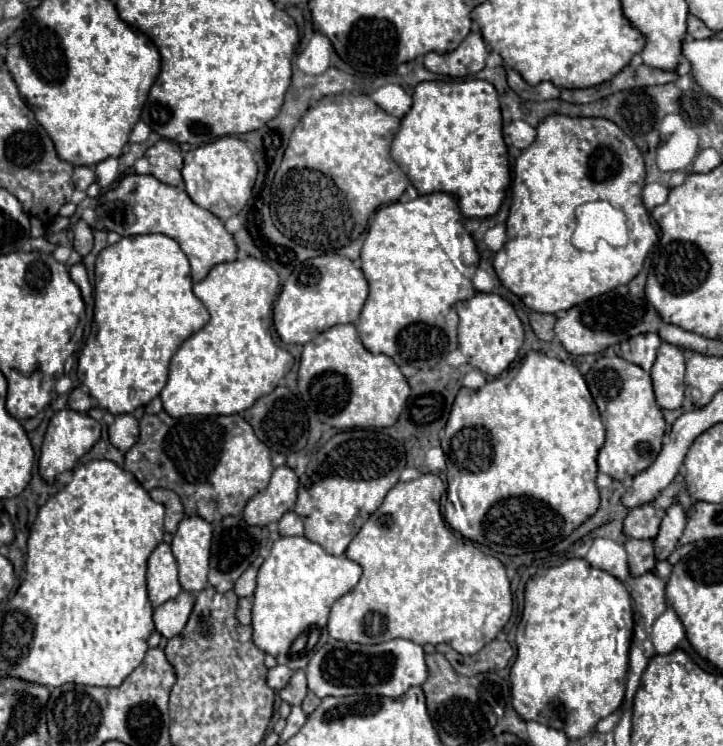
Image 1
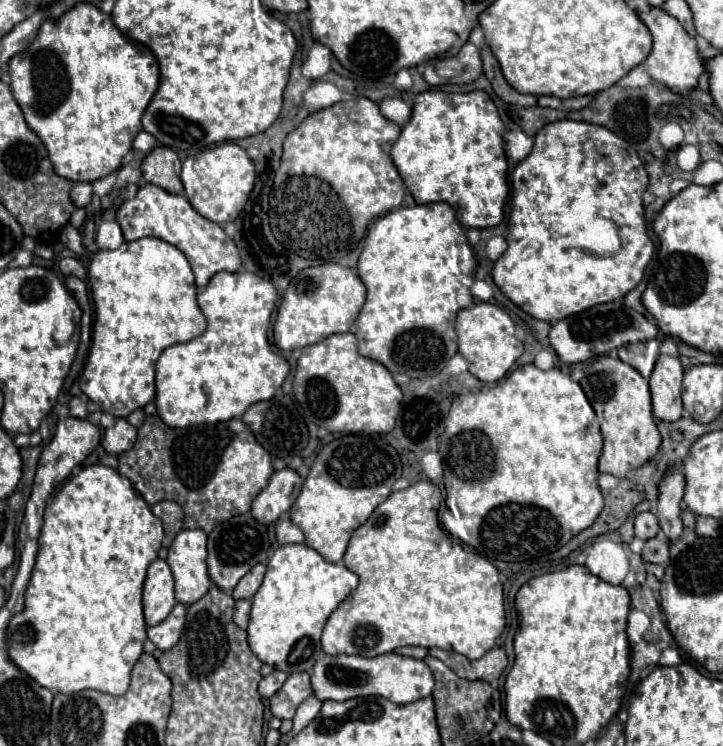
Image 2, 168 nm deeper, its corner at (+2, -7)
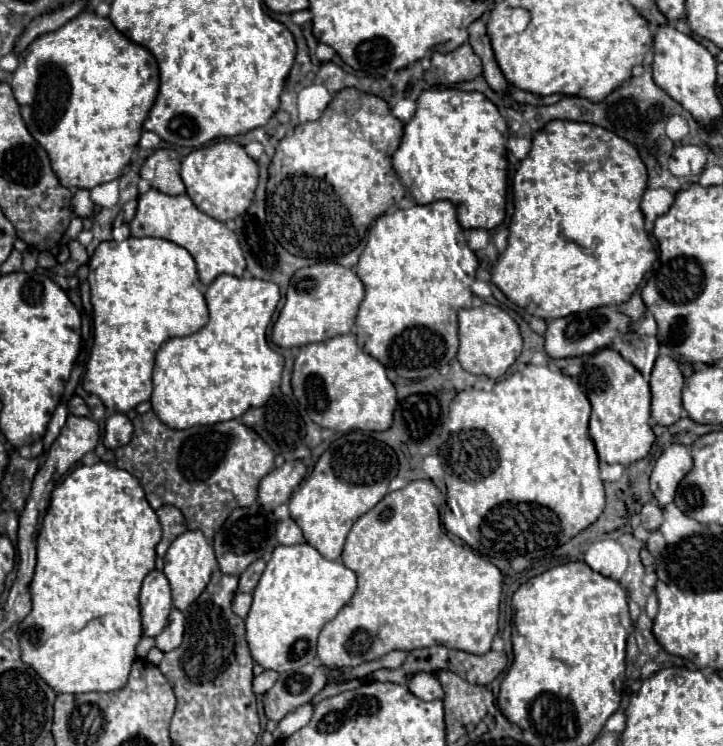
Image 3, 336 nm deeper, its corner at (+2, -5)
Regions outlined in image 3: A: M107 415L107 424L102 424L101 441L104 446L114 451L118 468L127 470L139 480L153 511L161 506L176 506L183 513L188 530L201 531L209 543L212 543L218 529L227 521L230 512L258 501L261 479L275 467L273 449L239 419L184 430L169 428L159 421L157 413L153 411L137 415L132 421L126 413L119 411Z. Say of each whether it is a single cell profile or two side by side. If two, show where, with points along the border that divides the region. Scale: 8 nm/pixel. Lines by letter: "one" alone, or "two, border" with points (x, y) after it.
A: two, border (132, 421), (133, 429), (130, 440), (113, 450)

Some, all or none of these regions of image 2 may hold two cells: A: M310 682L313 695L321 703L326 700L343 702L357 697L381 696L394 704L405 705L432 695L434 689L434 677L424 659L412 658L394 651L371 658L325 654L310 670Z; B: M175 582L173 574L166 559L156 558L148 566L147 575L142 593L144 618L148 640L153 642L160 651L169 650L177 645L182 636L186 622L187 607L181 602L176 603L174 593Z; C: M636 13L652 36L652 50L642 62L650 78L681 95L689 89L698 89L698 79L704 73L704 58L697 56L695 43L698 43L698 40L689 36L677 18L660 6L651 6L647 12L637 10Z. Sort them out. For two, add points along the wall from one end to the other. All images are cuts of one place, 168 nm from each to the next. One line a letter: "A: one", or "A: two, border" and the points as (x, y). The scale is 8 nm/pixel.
A: one
B: two, border (175, 602), (170, 612), (159, 623), (148, 626)
C: one

